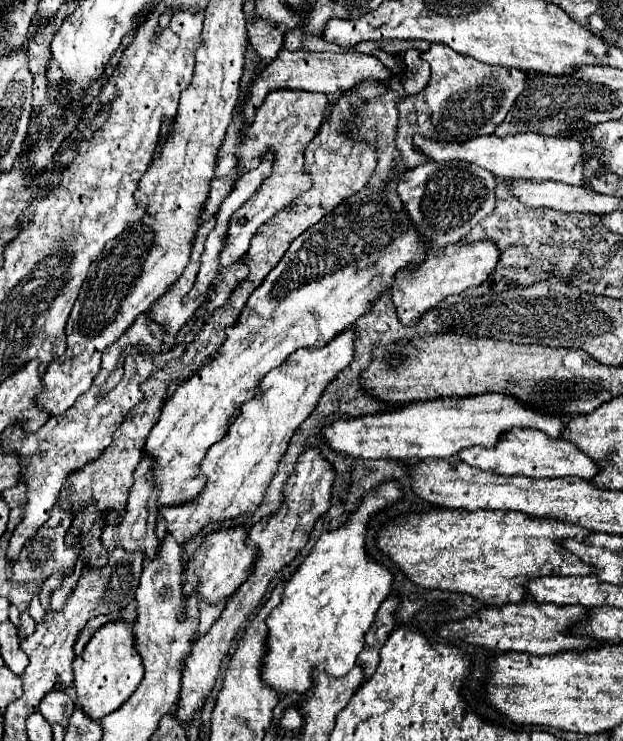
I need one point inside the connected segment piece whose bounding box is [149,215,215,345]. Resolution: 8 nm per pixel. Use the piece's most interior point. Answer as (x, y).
(170, 311)

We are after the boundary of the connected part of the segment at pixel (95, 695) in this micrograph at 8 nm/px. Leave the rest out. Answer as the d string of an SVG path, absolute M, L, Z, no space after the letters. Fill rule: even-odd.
M115 621L101 627L93 639L87 643L85 651L73 661L73 687L77 691L77 705L85 711L87 717L99 719L117 711L131 695L133 689L141 683L143 665L141 657L133 645L135 637L131 627L125 621Z

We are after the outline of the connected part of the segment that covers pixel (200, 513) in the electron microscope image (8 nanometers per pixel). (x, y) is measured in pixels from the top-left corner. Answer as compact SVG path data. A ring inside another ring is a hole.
M347 329L345 333L339 333L329 345L325 345L323 349L299 349L297 353L293 353L293 357L289 357L285 361L285 365L269 371L263 381L261 381L261 393L253 399L247 401L241 407L241 415L233 421L233 425L229 427L229 433L217 441L217 445L213 445L205 457L205 461L201 463L201 471L207 477L207 487L203 489L201 497L197 497L197 501L191 501L189 505L179 505L173 509L159 509L159 517L155 523L155 533L161 539L165 539L165 535L173 535L177 543L185 545L191 537L195 537L197 533L201 533L207 525L217 523L217 521L227 521L227 519L235 519L247 511L255 511L259 507L259 503L265 497L265 491L273 479L273 475L277 473L277 465L283 457L283 453L287 451L289 439L293 437L295 429L311 415L311 411L315 409L321 393L325 391L325 387L339 375L341 369L345 369L351 363L351 355L353 355L353 329Z

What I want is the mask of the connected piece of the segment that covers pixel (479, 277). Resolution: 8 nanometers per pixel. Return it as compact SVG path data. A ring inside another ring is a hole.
M493 241L457 243L447 245L443 249L431 249L431 253L427 253L425 263L421 263L419 267L403 269L395 277L391 295L399 319L405 325L413 325L425 311L439 305L447 295L459 295L469 287L481 285L499 263L499 255L501 253Z

